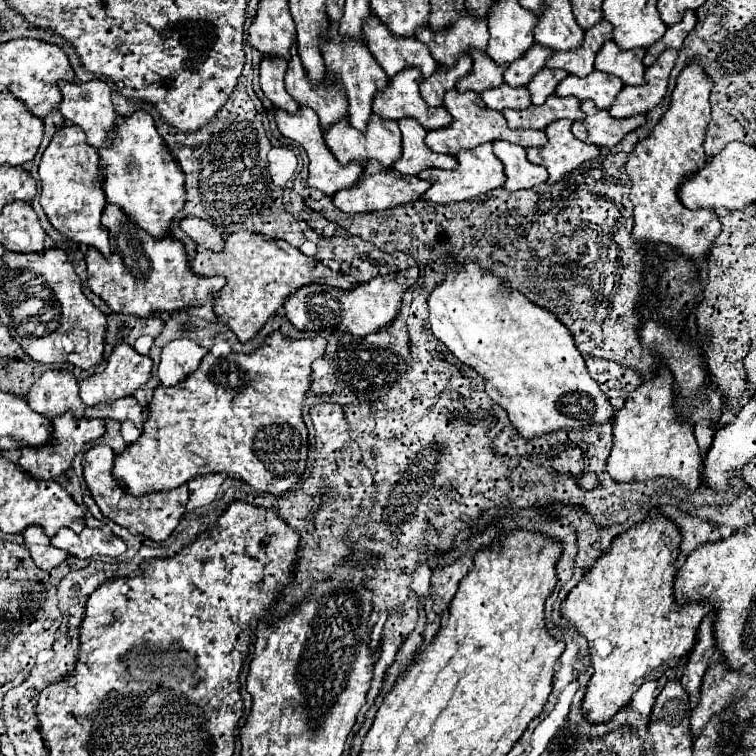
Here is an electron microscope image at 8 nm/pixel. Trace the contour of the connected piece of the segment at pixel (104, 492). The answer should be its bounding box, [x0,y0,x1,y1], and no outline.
[84,445,188,541]

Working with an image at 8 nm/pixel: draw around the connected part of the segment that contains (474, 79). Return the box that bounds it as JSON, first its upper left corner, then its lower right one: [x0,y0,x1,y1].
[456,51,508,93]

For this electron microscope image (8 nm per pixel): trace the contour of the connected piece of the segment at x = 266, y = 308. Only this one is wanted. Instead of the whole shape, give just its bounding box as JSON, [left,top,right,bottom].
[190,231,352,343]

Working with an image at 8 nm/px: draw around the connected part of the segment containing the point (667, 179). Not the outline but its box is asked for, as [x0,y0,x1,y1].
[626,63,720,257]

